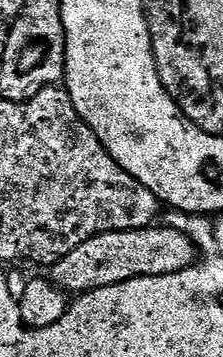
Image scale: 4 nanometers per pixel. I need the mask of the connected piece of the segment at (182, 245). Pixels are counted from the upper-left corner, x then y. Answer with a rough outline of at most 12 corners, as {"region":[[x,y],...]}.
{"region":[[176,228],[103,232],[50,268],[68,294],[193,267]]}

